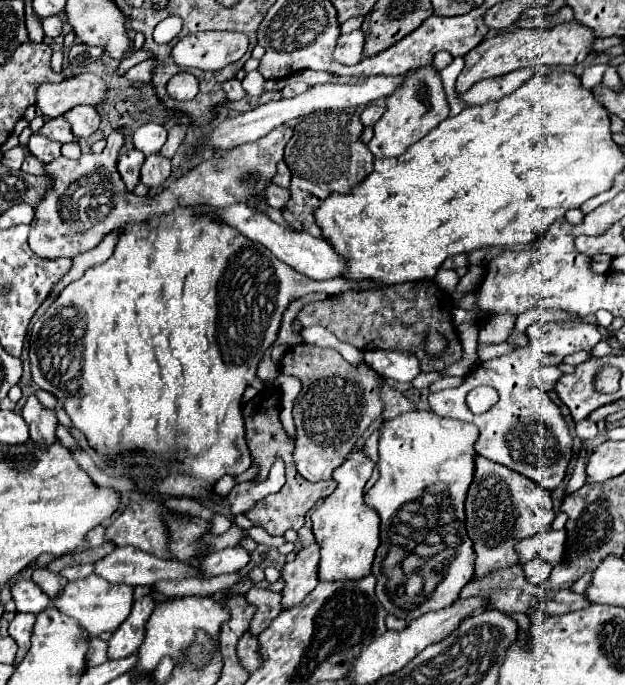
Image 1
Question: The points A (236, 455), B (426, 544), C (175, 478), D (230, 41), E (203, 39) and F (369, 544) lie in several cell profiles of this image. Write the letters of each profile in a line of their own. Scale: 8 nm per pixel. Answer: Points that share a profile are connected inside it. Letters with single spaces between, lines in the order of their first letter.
A C
B
D E
F

